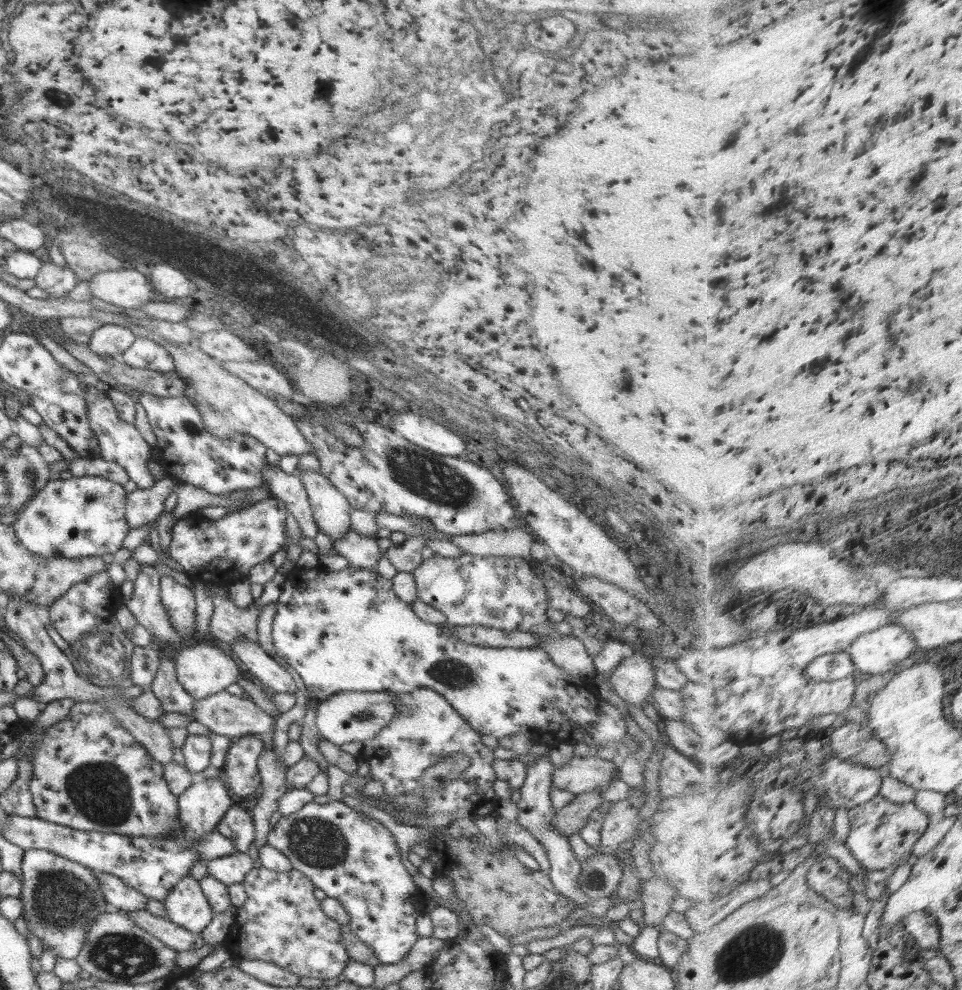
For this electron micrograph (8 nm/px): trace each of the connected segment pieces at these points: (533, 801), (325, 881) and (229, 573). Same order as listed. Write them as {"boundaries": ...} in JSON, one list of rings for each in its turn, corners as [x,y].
{"boundaries":[[[[544,754],[538,762],[534,762],[532,766],[525,768],[526,779],[520,789],[521,796],[517,803],[518,810],[520,811],[518,812],[516,822],[522,825],[525,830],[528,830],[530,836],[536,838],[537,842],[540,842],[540,846],[544,849],[544,854],[548,860],[544,870],[549,880],[553,882],[555,890],[567,896],[576,904],[576,908],[578,908],[587,904],[591,898],[588,898],[586,894],[578,888],[577,880],[581,873],[581,864],[576,859],[576,855],[569,844],[568,836],[558,833],[555,826],[551,823],[555,817],[555,808],[550,800],[554,767],[550,763],[548,756],[549,754]]],[[[330,800],[329,803],[318,804],[310,801],[298,812],[283,816],[272,825],[267,844],[280,850],[292,863],[292,868],[300,871],[315,888],[342,903],[350,917],[348,926],[351,931],[374,951],[381,963],[398,965],[406,958],[420,937],[416,933],[415,920],[426,913],[429,897],[412,881],[412,875],[402,865],[394,836],[380,821],[350,808],[344,802]]],[[[273,496],[218,519],[208,519],[199,513],[186,515],[171,528],[169,554],[193,581],[228,587],[247,577],[256,564],[287,548],[286,512],[286,505]]]]}

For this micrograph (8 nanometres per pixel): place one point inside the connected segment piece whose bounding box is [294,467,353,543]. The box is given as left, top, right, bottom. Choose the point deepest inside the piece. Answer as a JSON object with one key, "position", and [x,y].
{"position":[331,510]}

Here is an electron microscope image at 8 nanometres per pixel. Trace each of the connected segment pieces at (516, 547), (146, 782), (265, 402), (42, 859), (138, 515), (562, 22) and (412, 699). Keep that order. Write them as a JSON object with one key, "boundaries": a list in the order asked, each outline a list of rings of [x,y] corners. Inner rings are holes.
{"boundaries":[[[[526,526],[506,529],[506,532],[484,532],[484,534],[450,535],[453,542],[464,553],[483,557],[531,558],[532,542],[537,538]]],[[[96,702],[90,703],[76,703],[72,706],[72,710],[68,713],[68,716],[64,720],[52,724],[46,730],[40,730],[36,728],[36,723],[26,724],[18,734],[16,738],[20,739],[20,752],[15,756],[17,761],[20,761],[26,753],[32,753],[32,778],[29,784],[29,791],[32,795],[32,800],[36,809],[36,818],[44,819],[46,822],[54,822],[58,825],[69,826],[69,828],[75,830],[82,830],[85,832],[102,832],[102,834],[120,834],[122,836],[128,836],[132,838],[170,838],[174,835],[175,826],[178,824],[179,804],[178,796],[172,794],[172,791],[168,788],[166,780],[163,778],[164,768],[158,762],[155,762],[149,755],[144,746],[140,745],[140,742],[136,742],[132,738],[132,734],[128,734],[120,722],[116,722],[104,706],[96,704]]],[[[132,323],[129,329],[136,335],[151,338],[161,344],[168,355],[174,359],[174,367],[180,378],[184,380],[184,395],[196,403],[197,409],[203,418],[206,430],[218,438],[228,438],[233,434],[247,434],[259,440],[267,448],[271,448],[281,457],[286,454],[302,455],[312,453],[309,442],[296,426],[295,420],[284,412],[276,401],[269,395],[262,394],[259,390],[248,386],[244,380],[226,372],[221,361],[206,354],[198,344],[173,343],[153,333],[150,329]]],[[[37,849],[25,851],[21,871],[21,915],[29,932],[45,946],[50,946],[42,951],[39,961],[42,970],[52,971],[57,956],[74,960],[79,955],[85,943],[85,930],[89,922],[93,922],[97,914],[107,912],[110,905],[101,893],[98,879],[92,869],[54,852]]],[[[167,475],[150,488],[139,488],[126,495],[126,522],[129,528],[152,523],[164,511],[164,502],[178,484],[178,479]]],[[[552,16],[546,20],[538,20],[526,26],[524,30],[528,42],[540,50],[562,50],[568,46],[572,36],[576,34],[574,24],[564,16]]],[[[417,688],[414,693],[396,693],[392,704],[396,715],[390,725],[374,739],[362,743],[359,757],[370,765],[370,777],[382,783],[387,795],[399,797],[418,793],[425,802],[426,814],[444,813],[451,818],[451,823],[459,818],[474,820],[476,817],[494,816],[500,801],[493,789],[497,780],[492,768],[495,757],[493,751],[482,743],[481,736],[431,688]],[[454,754],[466,754],[468,769],[439,790],[426,789],[422,785],[426,770]]]]}

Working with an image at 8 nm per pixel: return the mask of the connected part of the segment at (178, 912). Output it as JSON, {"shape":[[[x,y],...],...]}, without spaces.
{"shape":[[[190,875],[180,879],[163,900],[167,919],[198,936],[214,915],[201,884]]]}

